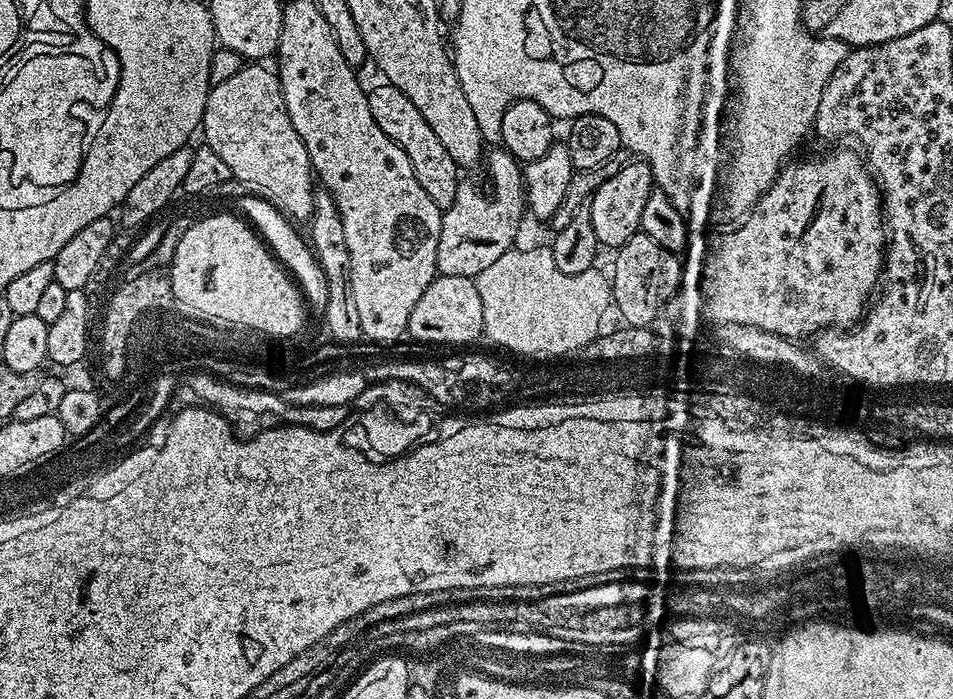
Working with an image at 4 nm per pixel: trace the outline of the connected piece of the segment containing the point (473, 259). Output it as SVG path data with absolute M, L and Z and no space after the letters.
M503 150L489 151L486 164L487 160L488 176L492 179L492 196L483 196L474 185L462 182L456 187L452 205L443 209L436 259L436 270L441 276L474 278L517 243L516 231L520 228L520 219L526 216L521 161L515 160L509 152Z

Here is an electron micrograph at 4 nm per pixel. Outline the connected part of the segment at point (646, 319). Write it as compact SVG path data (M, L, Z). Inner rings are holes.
M642 231L635 232L622 247L615 249L614 256L616 261L612 264L612 272L610 271L611 303L620 311L625 325L644 328L655 325L656 315L663 310L664 303L667 300L669 303L680 288L681 257L675 252L665 250L663 246L658 246L658 242L646 238L646 234Z

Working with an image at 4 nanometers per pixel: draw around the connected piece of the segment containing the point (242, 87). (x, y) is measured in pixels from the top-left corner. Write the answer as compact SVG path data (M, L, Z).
M260 62L245 63L238 74L233 74L227 82L211 85L208 101L204 107L202 121L203 143L226 166L230 166L230 174L235 183L245 184L245 189L274 205L284 216L292 222L307 222L312 219L314 206L314 173L310 154L306 154L306 146L302 138L298 138L298 130L294 130L294 122L290 122L290 114L286 110L286 102L282 98L280 77Z

